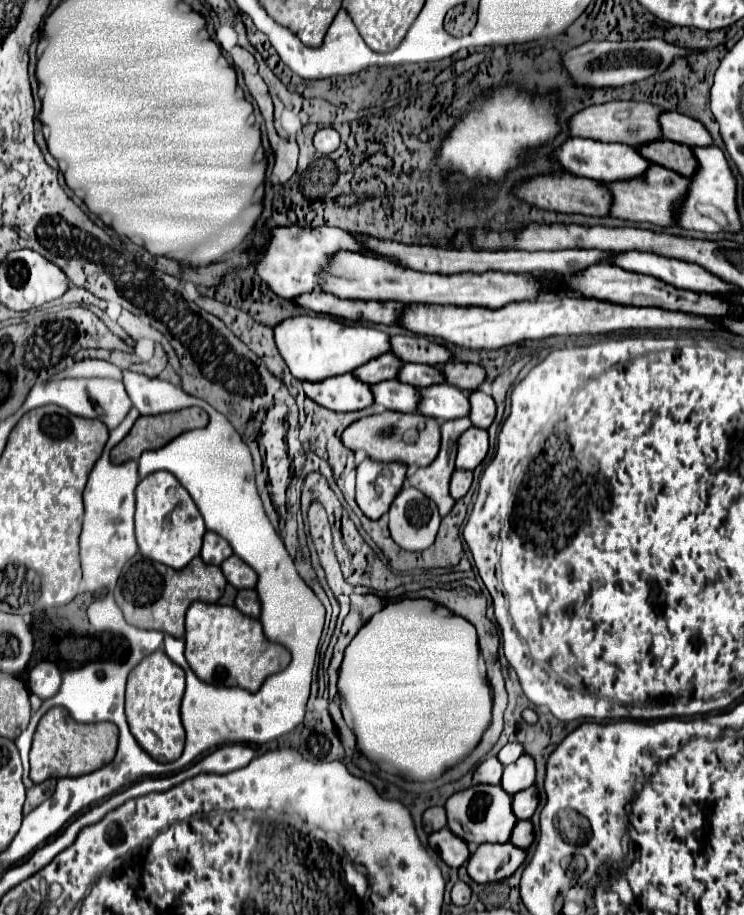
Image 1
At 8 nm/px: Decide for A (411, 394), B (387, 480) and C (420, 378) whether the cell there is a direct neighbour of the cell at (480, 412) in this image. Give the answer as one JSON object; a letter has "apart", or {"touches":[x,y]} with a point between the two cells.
{"A":"apart","B":"apart","C":"apart"}

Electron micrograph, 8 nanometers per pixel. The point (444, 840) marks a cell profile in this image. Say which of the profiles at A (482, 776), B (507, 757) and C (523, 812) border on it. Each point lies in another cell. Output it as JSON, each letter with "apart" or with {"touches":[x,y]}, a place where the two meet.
{"A":"apart","B":"apart","C":"apart"}

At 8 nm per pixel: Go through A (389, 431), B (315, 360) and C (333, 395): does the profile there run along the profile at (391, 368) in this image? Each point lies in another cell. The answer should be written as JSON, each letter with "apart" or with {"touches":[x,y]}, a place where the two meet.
{"A":"apart","B":{"touches":[371,359]},"C":{"touches":[360,379]}}

